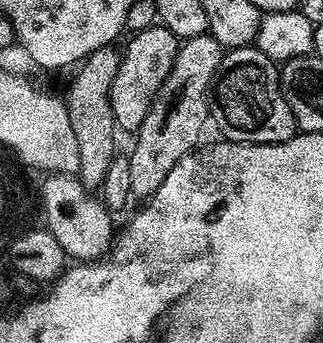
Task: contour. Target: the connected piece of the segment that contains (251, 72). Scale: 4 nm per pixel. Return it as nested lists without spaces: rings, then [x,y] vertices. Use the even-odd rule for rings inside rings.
[[[255,45],[225,50],[212,78],[210,119],[214,127],[216,123],[217,129],[224,134],[221,136],[234,143],[285,143],[298,133],[296,118],[280,88],[280,67]]]

